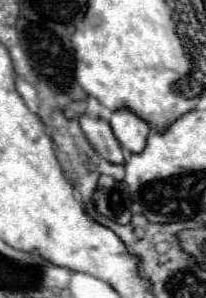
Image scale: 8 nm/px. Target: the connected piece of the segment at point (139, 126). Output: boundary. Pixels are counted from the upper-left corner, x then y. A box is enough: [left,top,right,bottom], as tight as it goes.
[109,110,151,154]

